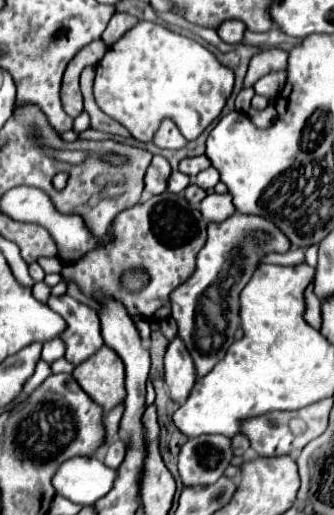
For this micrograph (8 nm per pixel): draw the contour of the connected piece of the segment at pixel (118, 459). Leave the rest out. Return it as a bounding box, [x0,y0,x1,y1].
[103,439,125,469]

